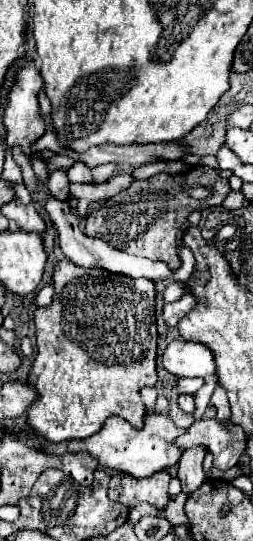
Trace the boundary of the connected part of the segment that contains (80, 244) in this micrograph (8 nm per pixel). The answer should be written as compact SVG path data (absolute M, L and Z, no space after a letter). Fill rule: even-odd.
M50 198L46 202L46 212L50 214L52 222L56 224L56 230L58 230L58 238L60 238L60 248L62 248L62 254L72 262L72 264L78 264L82 268L102 268L106 272L112 272L112 274L122 274L122 276L130 276L130 278L148 278L148 280L164 280L164 278L174 278L178 282L186 282L192 272L194 272L194 256L191 250L184 246L180 240L178 247L181 247L181 266L174 272L170 270L166 264L162 262L152 262L148 258L140 258L140 256L132 256L132 254L126 254L122 250L116 250L112 246L108 246L104 240L100 238L88 238L84 232L80 232L78 228L78 218L74 214L70 214L70 208L62 208L62 204L56 200L56 198Z

